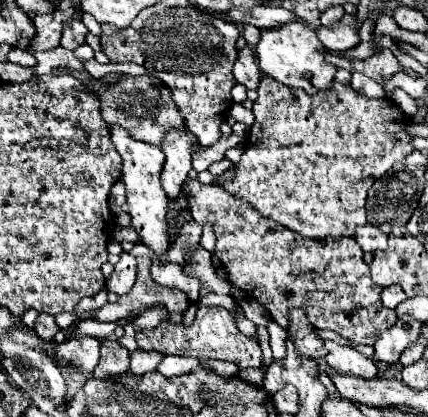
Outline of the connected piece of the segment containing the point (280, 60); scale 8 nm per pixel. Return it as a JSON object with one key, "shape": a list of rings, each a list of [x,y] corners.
{"shape":[[[299,21],[277,27],[277,31],[261,31],[261,41],[255,47],[255,53],[259,59],[259,67],[265,75],[277,79],[287,87],[303,89],[309,95],[329,89],[337,73],[337,67],[325,61],[325,47],[319,41],[317,33],[309,25]]]}

